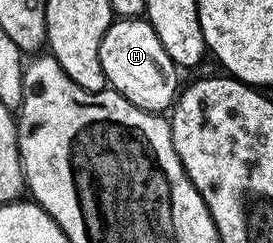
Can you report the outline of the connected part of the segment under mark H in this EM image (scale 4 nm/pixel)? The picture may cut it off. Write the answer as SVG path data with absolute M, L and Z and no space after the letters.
M121 18L112 21L105 32L99 49L101 68L107 77L108 87L116 90L129 104L152 112L170 111L180 89L180 67L161 48L157 32L143 18Z

